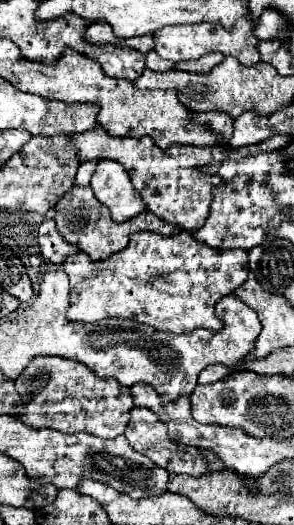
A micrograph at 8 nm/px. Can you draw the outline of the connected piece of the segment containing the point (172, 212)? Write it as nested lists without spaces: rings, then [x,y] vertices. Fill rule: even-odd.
[[[100,125],[86,133],[72,135],[70,139],[82,163],[98,161],[98,159],[114,159],[122,163],[132,179],[132,185],[142,195],[146,209],[156,217],[160,217],[162,221],[176,225],[188,233],[194,233],[200,229],[200,225],[204,225],[212,203],[210,191],[214,185],[220,185],[222,181],[218,175],[200,173],[198,167],[218,163],[220,159],[226,157],[228,151],[234,151],[234,149],[200,149],[200,147],[180,147],[180,145],[174,145],[172,149],[162,151],[162,149],[156,149],[156,143],[152,141],[152,137],[140,137],[140,139],[110,137],[108,133],[104,133]]]

